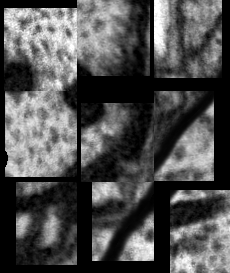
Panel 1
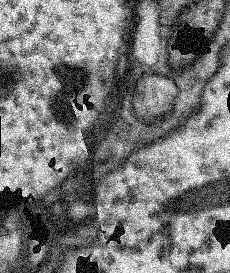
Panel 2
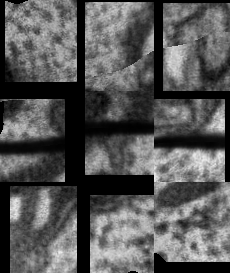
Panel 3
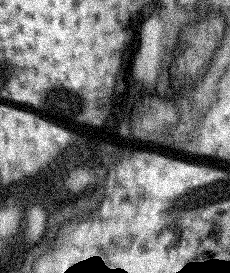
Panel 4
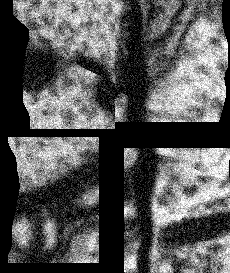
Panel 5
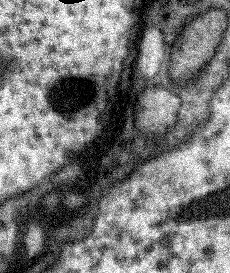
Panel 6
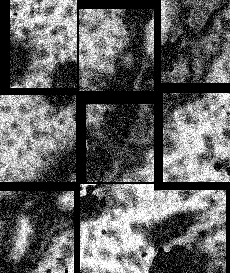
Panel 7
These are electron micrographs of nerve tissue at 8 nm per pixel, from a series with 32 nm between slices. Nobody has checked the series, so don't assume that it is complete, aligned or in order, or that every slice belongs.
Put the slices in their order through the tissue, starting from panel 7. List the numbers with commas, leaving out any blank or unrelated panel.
7, 3, 1, 5, 4, 2, 6

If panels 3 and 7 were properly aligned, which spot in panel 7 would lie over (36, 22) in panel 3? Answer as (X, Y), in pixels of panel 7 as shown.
(48, 5)

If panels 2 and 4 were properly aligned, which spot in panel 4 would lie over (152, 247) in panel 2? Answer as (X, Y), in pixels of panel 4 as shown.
(160, 244)

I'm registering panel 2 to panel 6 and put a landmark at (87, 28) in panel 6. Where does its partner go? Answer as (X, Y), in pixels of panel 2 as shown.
(80, 16)

